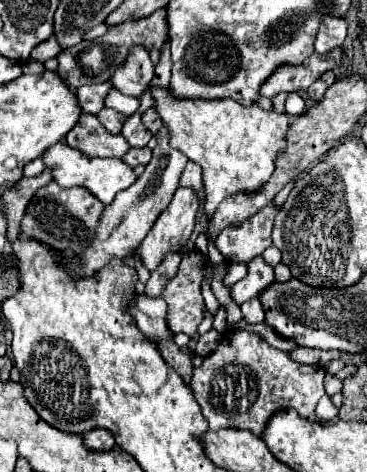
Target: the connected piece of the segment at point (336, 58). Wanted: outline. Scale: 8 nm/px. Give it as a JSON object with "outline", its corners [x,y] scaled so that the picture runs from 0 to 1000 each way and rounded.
{"outline":[[[916,100],[883,117],[850,112],[834,129],[817,138],[763,138],[719,176],[714,189],[703,193],[714,206],[741,210],[757,197],[801,197],[801,193],[828,193],[839,189],[877,155],[894,146],[910,146],[926,133],[932,104]]]}

